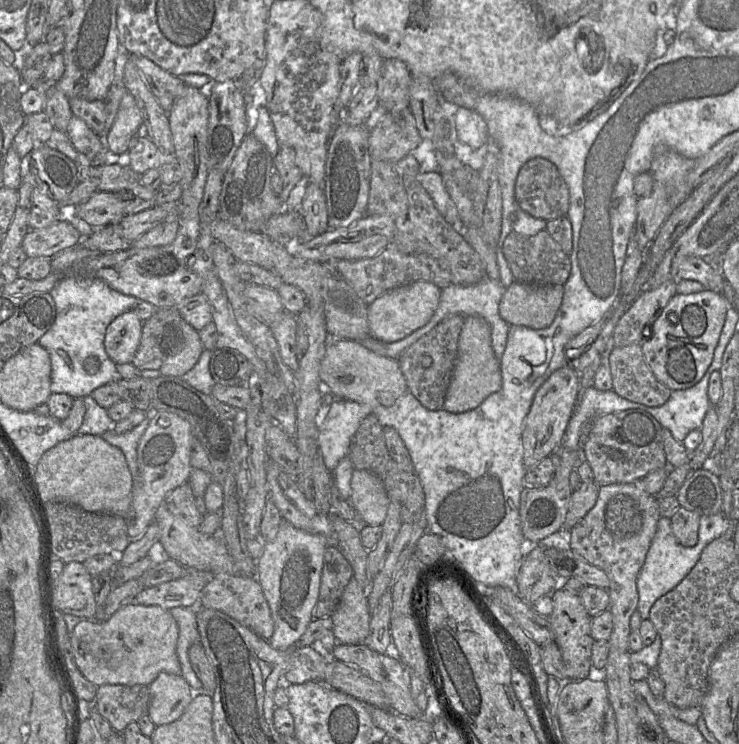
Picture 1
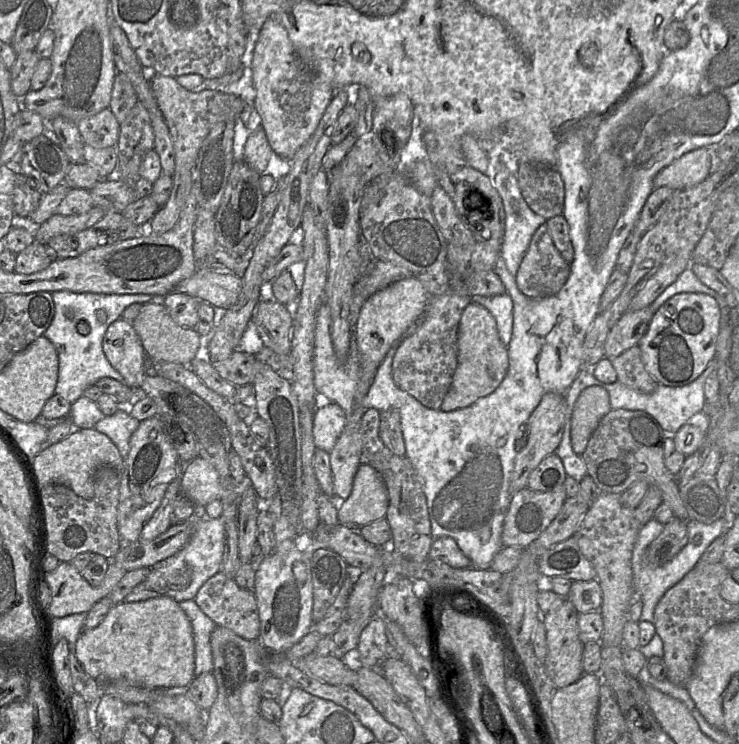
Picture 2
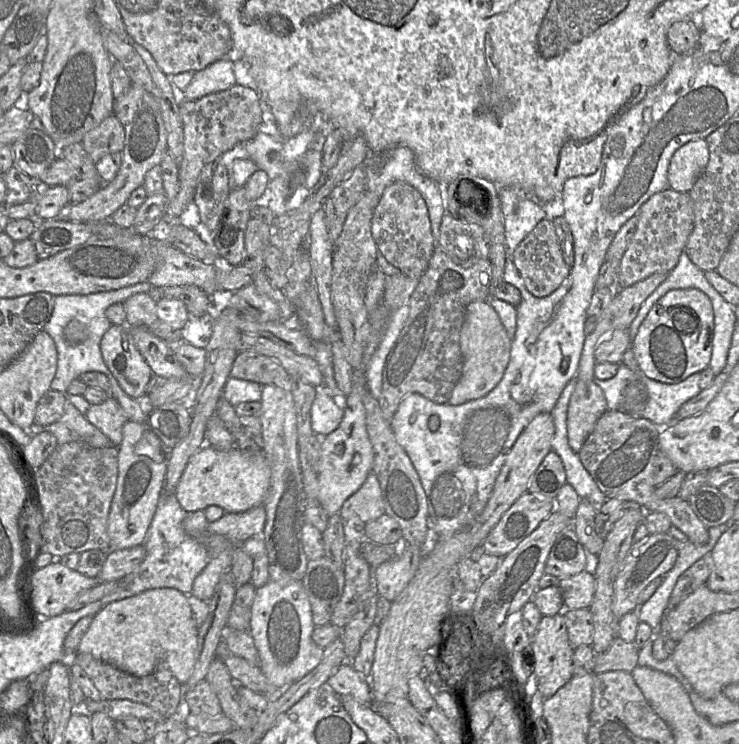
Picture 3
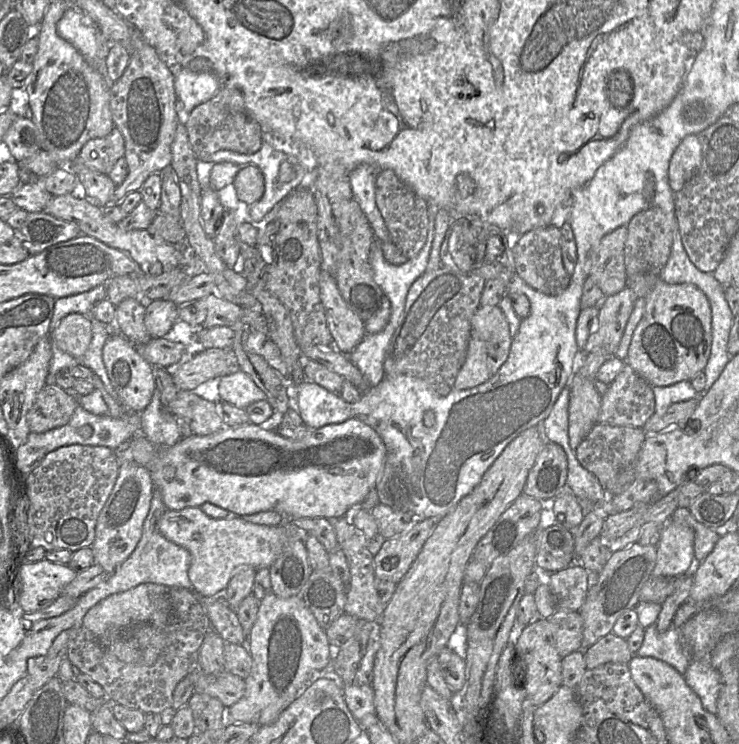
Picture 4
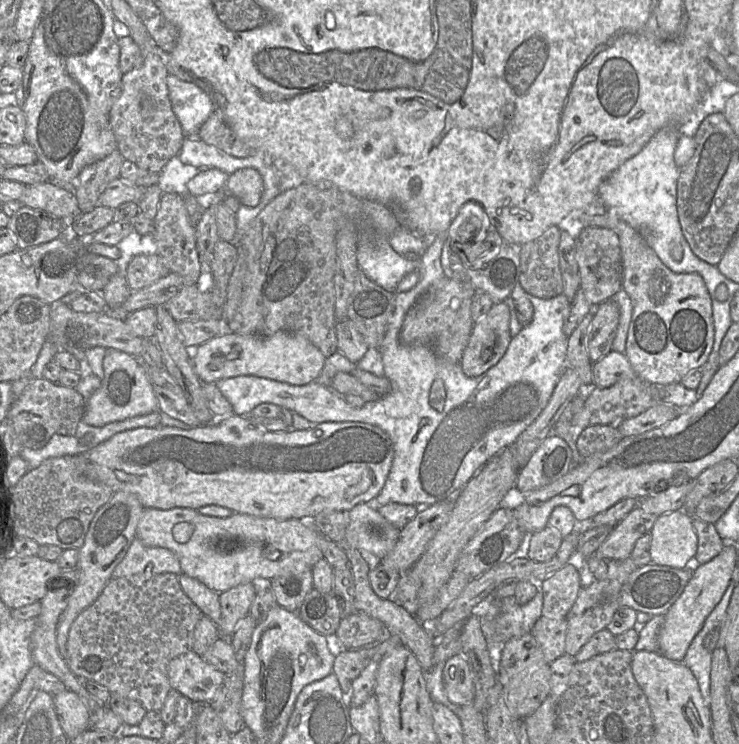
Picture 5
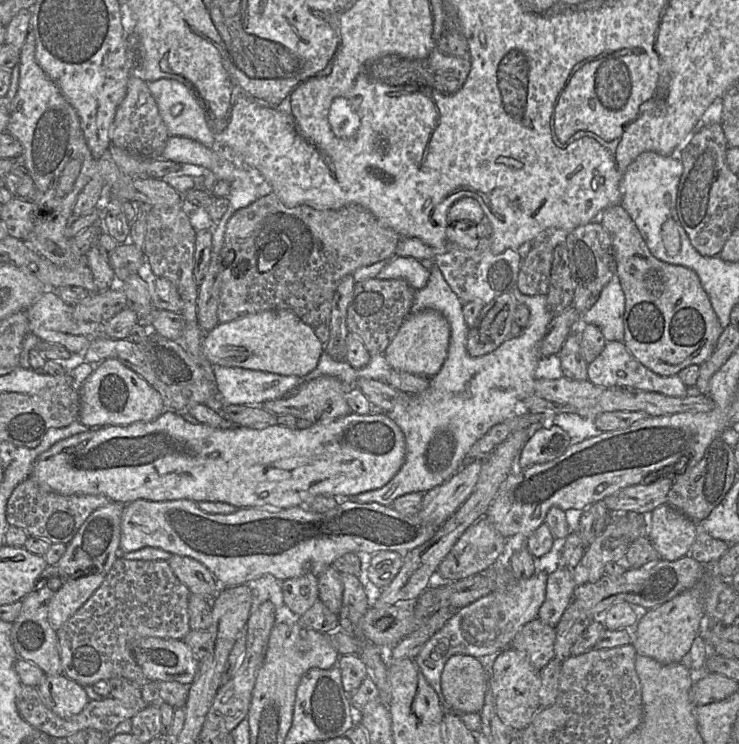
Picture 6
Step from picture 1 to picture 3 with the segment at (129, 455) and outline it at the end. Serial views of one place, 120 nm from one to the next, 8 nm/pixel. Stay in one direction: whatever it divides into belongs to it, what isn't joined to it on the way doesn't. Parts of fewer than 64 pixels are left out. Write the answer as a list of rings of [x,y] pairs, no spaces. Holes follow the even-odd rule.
[[[108,397],[101,404],[90,405],[85,416],[110,439],[113,447],[118,448],[121,445],[122,428],[129,418],[113,397]]]

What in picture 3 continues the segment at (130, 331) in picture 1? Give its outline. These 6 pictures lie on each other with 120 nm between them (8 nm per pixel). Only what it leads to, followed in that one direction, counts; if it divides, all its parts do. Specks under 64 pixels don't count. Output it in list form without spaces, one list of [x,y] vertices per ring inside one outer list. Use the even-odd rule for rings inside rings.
[[[111,325],[100,342],[103,360],[130,397],[141,400],[154,376],[151,368],[135,347],[126,325]]]

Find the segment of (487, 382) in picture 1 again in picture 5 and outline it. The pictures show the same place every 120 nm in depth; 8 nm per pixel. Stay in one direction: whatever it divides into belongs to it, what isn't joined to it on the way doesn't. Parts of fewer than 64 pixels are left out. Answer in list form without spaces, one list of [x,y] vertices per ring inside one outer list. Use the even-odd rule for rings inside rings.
[[[505,302],[492,308],[474,322],[460,365],[465,375],[478,377],[495,366],[511,342],[510,310]]]

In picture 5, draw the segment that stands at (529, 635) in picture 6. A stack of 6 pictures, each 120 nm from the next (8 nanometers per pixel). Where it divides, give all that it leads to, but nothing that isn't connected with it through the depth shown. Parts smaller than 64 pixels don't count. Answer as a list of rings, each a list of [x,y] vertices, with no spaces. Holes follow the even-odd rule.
[[[541,615],[530,633],[539,644],[546,662],[549,664],[565,654],[567,632],[566,619],[551,619]]]

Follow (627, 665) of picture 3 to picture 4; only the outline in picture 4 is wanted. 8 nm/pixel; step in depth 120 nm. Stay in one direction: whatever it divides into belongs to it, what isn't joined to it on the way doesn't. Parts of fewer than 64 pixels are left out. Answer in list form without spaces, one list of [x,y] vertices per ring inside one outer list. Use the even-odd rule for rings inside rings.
[[[612,632],[584,650],[587,669],[594,669],[608,662],[629,664],[633,655],[627,640]]]

